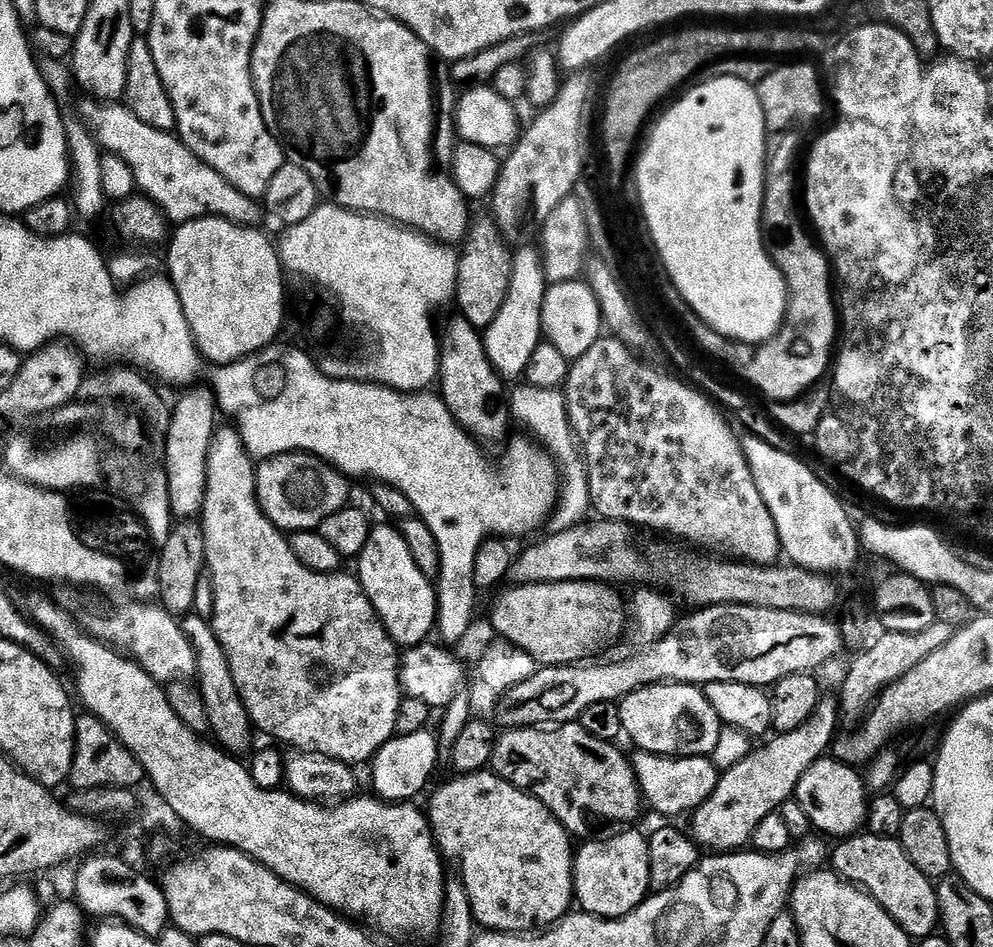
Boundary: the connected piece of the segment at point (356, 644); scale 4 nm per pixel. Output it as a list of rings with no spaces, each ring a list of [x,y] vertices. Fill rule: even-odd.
[[[217,427],[209,446],[209,457],[206,458],[206,490],[205,504],[202,513],[204,529],[204,563],[206,575],[212,580],[214,594],[214,612],[210,621],[216,631],[218,642],[230,662],[230,674],[234,678],[234,686],[238,686],[238,694],[248,711],[253,725],[260,728],[268,736],[273,736],[281,745],[289,744],[292,750],[300,754],[325,756],[331,760],[341,760],[349,766],[367,765],[375,757],[376,752],[386,741],[396,736],[398,722],[398,706],[402,699],[400,683],[401,653],[398,645],[390,638],[380,621],[380,615],[374,610],[370,598],[364,592],[359,579],[355,575],[343,576],[343,571],[315,572],[306,570],[302,562],[294,554],[289,537],[276,525],[268,521],[268,515],[260,509],[256,502],[256,464],[253,457],[244,449],[244,443],[233,427]]]

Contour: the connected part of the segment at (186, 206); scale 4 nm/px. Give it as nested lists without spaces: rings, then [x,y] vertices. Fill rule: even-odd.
[[[127,107],[113,108],[116,109],[106,113],[100,120],[99,145],[105,153],[122,158],[122,162],[126,162],[126,166],[134,170],[137,189],[151,200],[169,221],[176,220],[177,225],[182,225],[187,220],[217,216],[245,226],[261,223],[261,205],[253,197],[239,192],[210,165],[199,160],[173,133],[159,132],[146,126],[146,122],[138,119]]]

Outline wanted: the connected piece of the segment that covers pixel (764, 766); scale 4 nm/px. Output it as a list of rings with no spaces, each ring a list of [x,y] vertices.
[[[821,695],[814,714],[798,730],[776,734],[767,741],[765,748],[749,752],[738,766],[723,769],[714,794],[691,817],[691,835],[697,845],[716,854],[731,854],[751,845],[758,822],[777,811],[787,800],[793,799],[796,787],[802,782],[802,774],[819,760],[825,759],[837,735],[842,709],[835,695]]]

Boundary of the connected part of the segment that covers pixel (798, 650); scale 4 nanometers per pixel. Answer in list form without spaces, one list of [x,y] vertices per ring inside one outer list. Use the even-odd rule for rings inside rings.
[[[714,604],[711,608],[693,611],[693,616],[685,620],[677,619],[664,636],[649,643],[645,652],[637,656],[628,656],[625,660],[616,660],[613,664],[588,662],[583,666],[544,666],[535,672],[526,682],[514,686],[503,693],[496,704],[495,723],[501,729],[544,728],[579,721],[582,710],[594,706],[594,702],[617,702],[640,688],[649,688],[652,684],[694,684],[703,686],[710,682],[738,682],[752,684],[756,688],[767,689],[790,674],[815,673],[815,668],[823,666],[840,652],[842,632],[820,614],[807,612],[783,612],[769,608],[755,608],[745,604]]]

